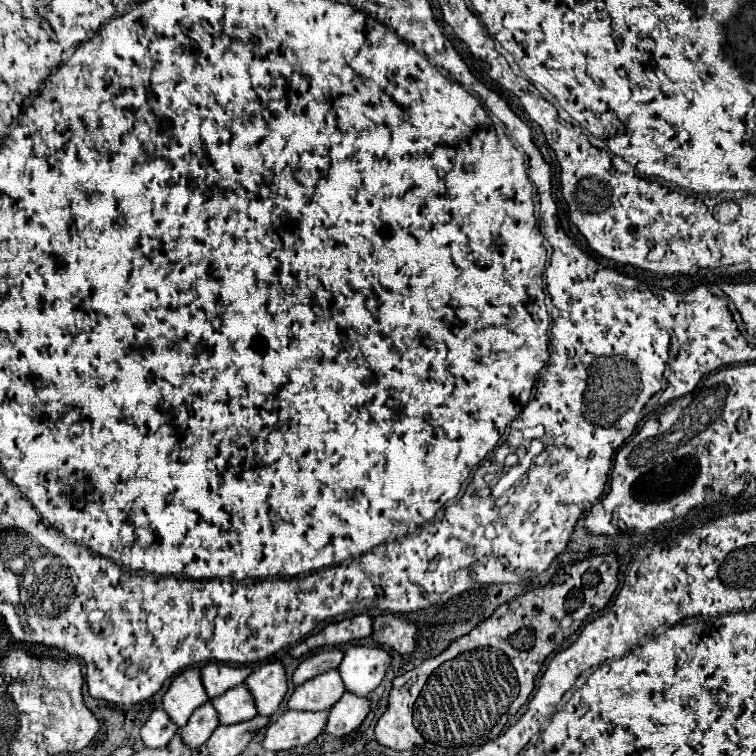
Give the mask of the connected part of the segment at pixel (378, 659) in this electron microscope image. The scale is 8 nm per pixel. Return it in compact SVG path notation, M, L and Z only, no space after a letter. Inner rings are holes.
M351 646L345 650L337 670L347 692L367 696L381 684L389 664L391 656L379 646Z

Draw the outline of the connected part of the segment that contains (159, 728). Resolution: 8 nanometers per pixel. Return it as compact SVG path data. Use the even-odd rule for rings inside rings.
M159 708L159 710L153 710L149 720L143 724L141 740L147 748L163 748L173 738L175 732L177 732L177 726Z

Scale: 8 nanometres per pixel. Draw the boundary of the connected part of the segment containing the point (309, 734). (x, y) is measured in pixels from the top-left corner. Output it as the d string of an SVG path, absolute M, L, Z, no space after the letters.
M283 712L265 728L263 748L271 752L283 752L309 744L323 732L325 716L327 712Z

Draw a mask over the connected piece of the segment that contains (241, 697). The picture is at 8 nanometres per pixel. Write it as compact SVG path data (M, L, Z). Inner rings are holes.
M243 684L229 688L221 696L213 698L211 704L219 714L219 724L237 724L257 716L257 710L253 708L253 696L249 696L249 690Z

